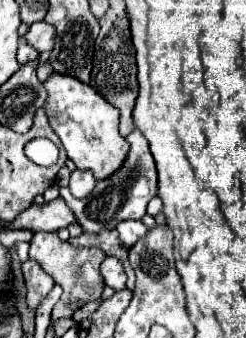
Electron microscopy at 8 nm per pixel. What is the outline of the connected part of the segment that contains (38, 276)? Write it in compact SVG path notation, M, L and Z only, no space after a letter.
M34 260L22 262L22 272L26 280L26 304L32 312L36 312L42 300L54 288L54 280Z

